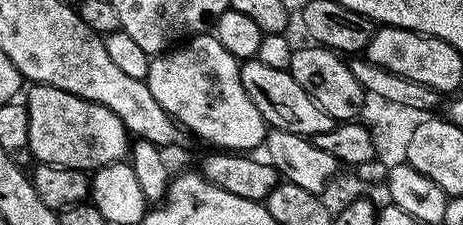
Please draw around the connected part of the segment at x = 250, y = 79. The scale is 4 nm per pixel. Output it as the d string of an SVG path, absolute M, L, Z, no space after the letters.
M256 58L243 60L240 64L240 82L248 98L252 98L256 110L260 110L270 128L288 130L292 134L300 134L307 138L324 134L324 130L334 128L335 120L324 114L321 106L308 95L304 86L300 86L300 82L296 82L296 78L292 78L288 70L276 70L272 66L264 66L264 62Z

